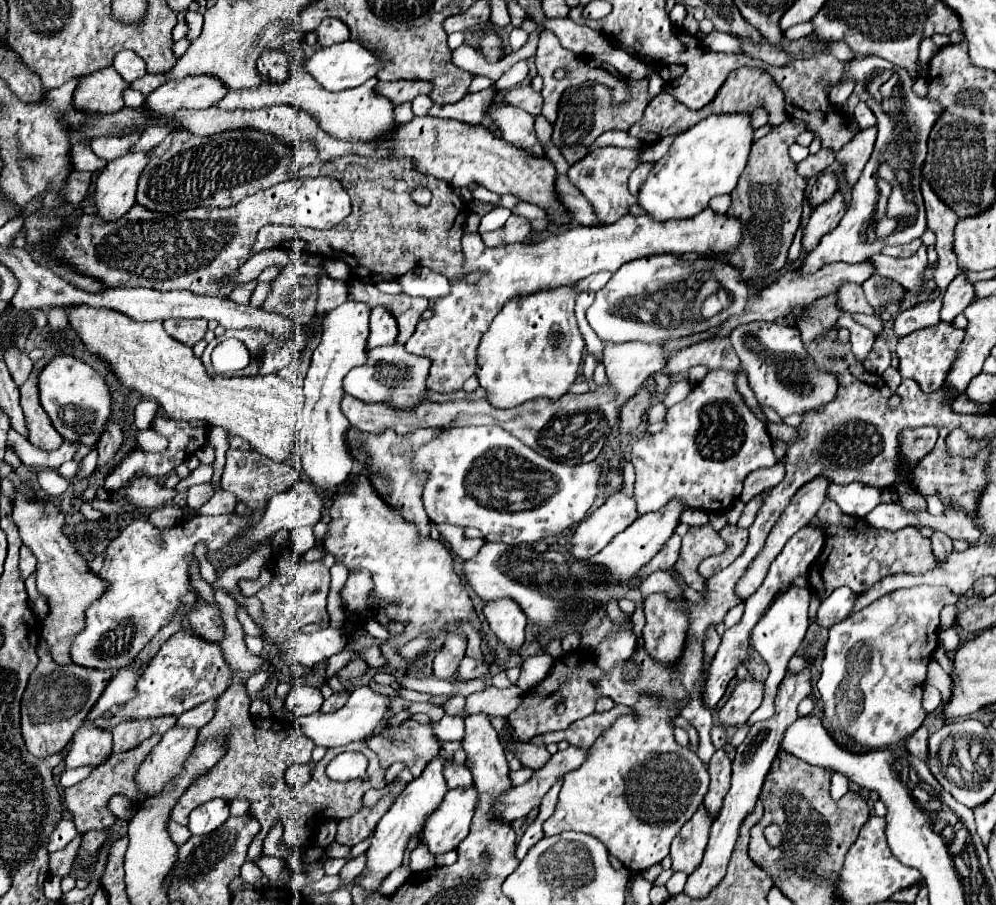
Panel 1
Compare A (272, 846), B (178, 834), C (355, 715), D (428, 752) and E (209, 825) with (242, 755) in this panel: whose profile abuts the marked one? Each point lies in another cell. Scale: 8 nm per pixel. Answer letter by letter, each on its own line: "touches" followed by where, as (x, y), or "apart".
A: touches (280, 838)
B: touches (177, 821)
C: touches (305, 734)
D: touches (375, 754)
E: touches (203, 803)

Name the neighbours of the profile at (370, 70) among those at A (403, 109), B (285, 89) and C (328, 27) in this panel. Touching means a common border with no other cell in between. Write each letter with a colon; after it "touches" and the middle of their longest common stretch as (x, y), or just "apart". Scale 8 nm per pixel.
A: apart
B: touches (330, 90)
C: touches (334, 44)

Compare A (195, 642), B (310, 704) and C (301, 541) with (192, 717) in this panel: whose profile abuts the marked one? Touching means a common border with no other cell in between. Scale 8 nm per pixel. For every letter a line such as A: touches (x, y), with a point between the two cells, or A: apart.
A: touches (196, 706)
B: apart
C: apart

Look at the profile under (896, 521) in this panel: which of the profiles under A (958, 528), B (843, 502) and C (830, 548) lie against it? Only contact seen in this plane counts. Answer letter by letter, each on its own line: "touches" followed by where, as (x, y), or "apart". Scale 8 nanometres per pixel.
A: touches (920, 522)
B: touches (880, 504)
C: touches (898, 528)

